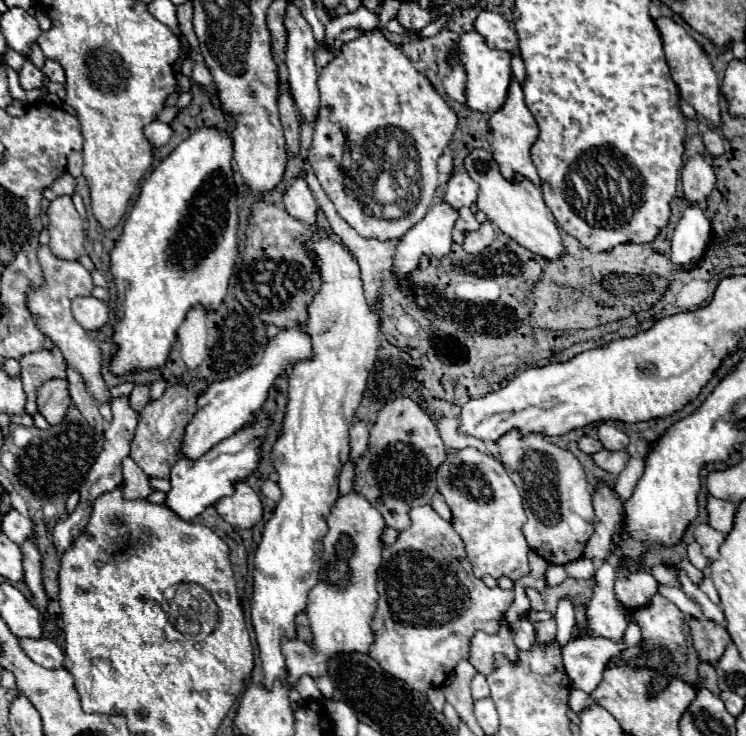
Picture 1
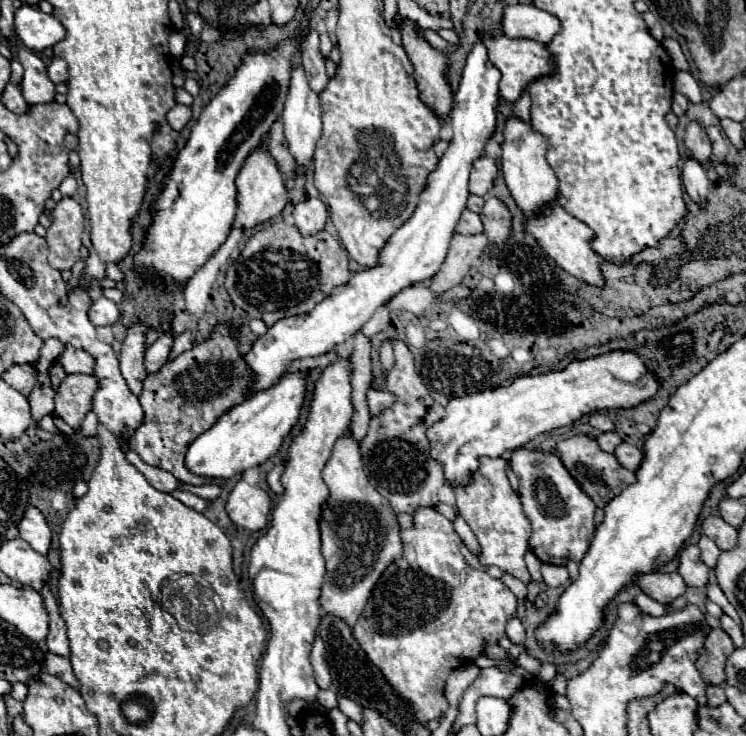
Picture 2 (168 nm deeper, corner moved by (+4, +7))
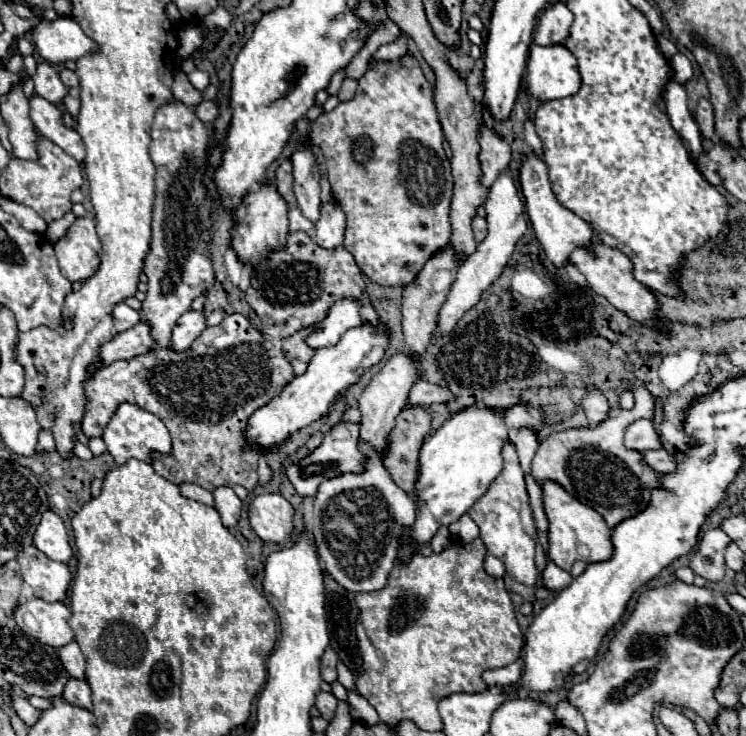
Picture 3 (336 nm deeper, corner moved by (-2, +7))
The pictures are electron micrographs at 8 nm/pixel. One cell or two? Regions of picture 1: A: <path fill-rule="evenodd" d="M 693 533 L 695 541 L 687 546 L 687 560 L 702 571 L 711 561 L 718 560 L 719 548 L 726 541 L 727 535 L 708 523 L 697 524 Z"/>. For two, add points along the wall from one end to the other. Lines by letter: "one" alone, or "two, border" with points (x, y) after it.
A: two, border (694, 541), (702, 551), (711, 560)

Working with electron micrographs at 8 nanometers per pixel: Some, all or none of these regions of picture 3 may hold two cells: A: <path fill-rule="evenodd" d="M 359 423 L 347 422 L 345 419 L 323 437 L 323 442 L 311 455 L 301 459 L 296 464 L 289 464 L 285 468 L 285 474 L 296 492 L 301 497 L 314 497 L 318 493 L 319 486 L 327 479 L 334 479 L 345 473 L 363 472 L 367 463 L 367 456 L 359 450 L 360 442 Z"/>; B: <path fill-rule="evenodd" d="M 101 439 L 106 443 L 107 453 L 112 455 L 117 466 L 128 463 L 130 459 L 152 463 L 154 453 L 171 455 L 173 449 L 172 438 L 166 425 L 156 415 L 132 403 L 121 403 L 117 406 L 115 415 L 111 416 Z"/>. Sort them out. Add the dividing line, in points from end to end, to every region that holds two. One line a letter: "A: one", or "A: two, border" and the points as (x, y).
A: one
B: one

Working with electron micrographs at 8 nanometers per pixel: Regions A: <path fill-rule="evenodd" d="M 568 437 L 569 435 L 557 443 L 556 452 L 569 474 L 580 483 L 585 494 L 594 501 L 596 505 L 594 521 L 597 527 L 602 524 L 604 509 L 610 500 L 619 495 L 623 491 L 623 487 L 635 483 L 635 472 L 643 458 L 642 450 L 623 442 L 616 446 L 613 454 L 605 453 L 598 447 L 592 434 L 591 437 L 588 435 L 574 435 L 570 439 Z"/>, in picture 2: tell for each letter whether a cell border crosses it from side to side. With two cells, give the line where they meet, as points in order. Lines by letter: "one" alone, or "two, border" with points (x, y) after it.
A: two, border (613, 453), (615, 458), (625, 468), (634, 472)

